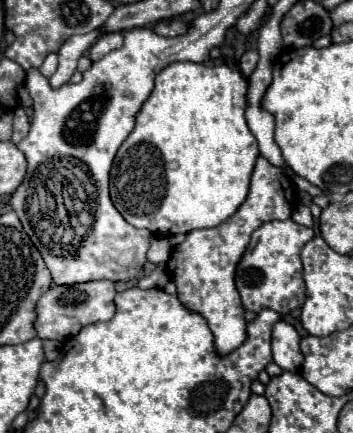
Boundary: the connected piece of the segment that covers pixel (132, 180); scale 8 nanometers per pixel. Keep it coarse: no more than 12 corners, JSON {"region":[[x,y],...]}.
{"region":[[170,63],[110,195],[156,235],[226,221],[260,155],[234,63]]}

